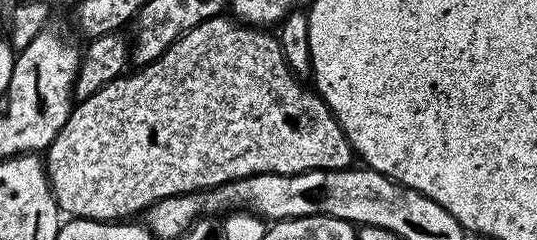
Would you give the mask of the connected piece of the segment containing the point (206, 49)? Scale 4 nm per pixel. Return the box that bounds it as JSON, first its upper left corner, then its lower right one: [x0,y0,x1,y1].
[43,16,354,222]

